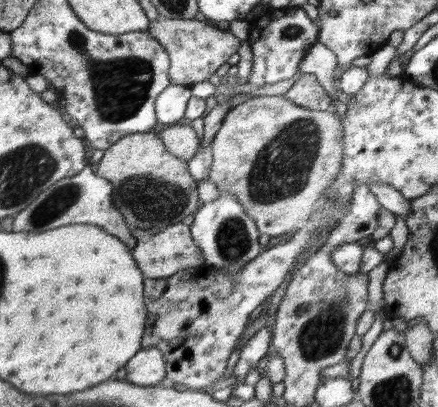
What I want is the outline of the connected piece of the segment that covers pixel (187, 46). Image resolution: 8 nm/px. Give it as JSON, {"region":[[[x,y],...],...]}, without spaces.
{"region":[[[158,17],[150,22],[147,31],[168,53],[170,83],[189,87],[195,83],[208,81],[209,77],[212,77],[212,74],[238,51],[241,42],[229,30],[220,30],[195,18],[167,20]]]}

